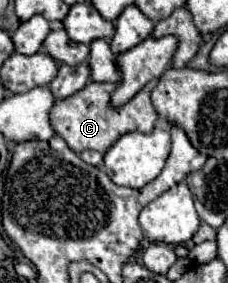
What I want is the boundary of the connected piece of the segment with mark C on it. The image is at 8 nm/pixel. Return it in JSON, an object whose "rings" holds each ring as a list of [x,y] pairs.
{"rings":[[[157,78],[151,80],[149,84],[145,84],[141,88],[139,94],[135,94],[127,104],[123,104],[121,108],[111,108],[109,106],[109,98],[113,94],[113,90],[117,88],[117,84],[105,84],[105,82],[89,82],[83,90],[79,90],[77,94],[55,102],[49,118],[51,118],[51,126],[55,130],[57,136],[61,136],[67,146],[73,152],[83,152],[83,150],[97,150],[101,154],[105,154],[105,150],[109,150],[109,146],[113,146],[113,142],[117,142],[117,138],[121,138],[121,134],[127,132],[143,132],[149,134],[155,128],[157,122],[157,112],[151,106],[151,90],[157,86]]]}

